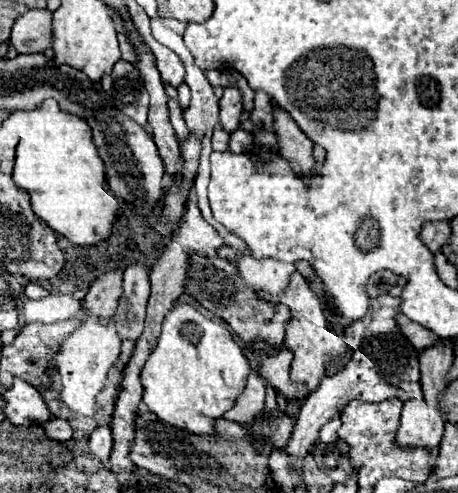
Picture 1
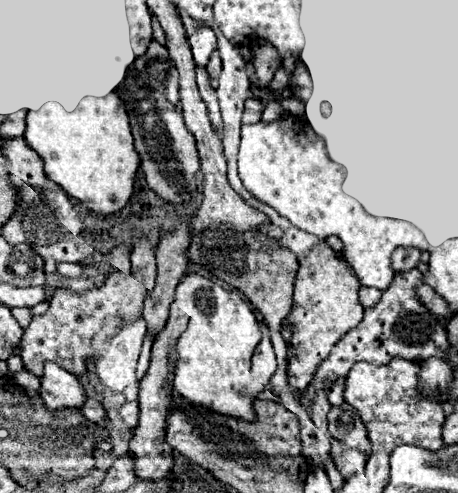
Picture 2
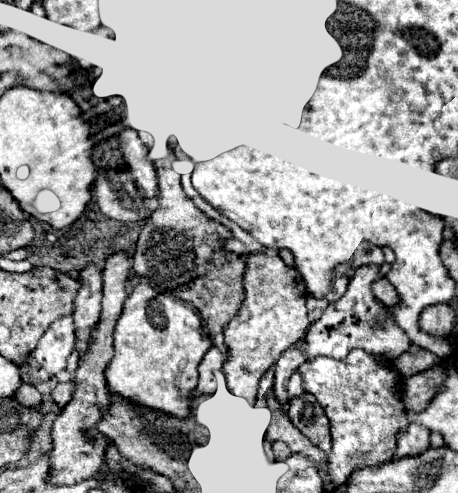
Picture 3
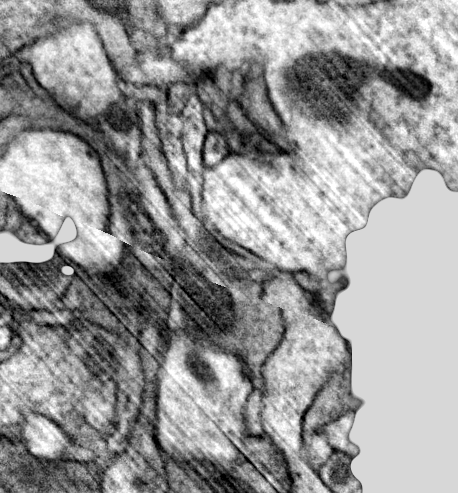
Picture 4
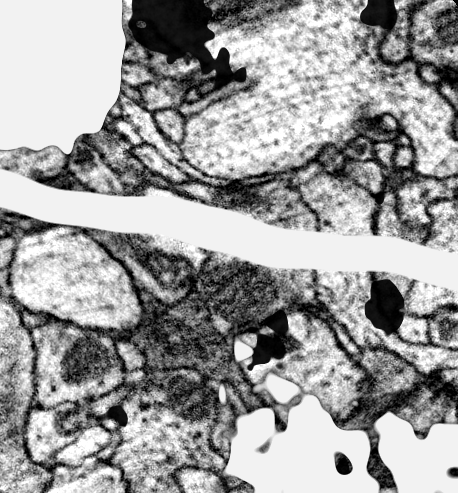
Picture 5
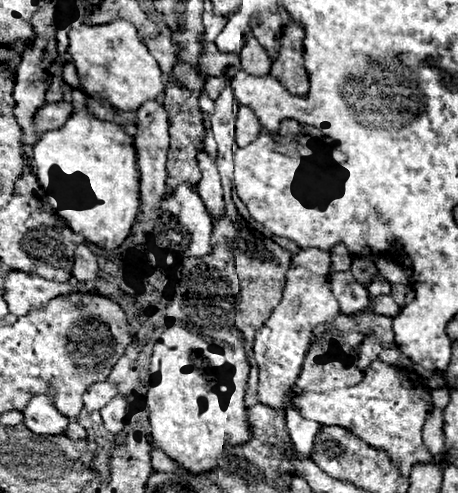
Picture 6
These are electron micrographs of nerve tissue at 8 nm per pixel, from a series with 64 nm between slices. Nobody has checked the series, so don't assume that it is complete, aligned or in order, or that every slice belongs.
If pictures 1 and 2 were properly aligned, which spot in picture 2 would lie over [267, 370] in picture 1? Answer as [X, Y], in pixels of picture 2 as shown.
[277, 331]

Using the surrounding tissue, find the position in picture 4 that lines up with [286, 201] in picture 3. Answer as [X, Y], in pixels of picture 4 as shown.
[297, 223]

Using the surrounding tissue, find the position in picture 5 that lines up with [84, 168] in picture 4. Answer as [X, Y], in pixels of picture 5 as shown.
[77, 245]

